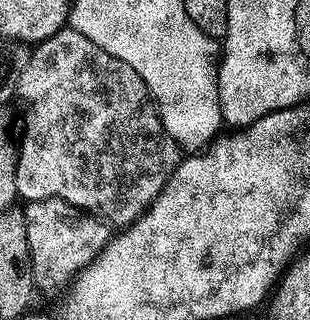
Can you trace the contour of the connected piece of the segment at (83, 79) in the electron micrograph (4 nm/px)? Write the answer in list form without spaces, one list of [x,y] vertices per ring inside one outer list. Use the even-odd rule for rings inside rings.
[[[71,28],[70,53],[82,53],[82,57],[78,57],[78,61],[82,61],[82,65],[78,65],[78,69],[74,69],[74,73],[62,73],[62,66],[54,68],[54,81],[50,81],[50,89],[38,89],[38,73],[30,73],[30,85],[18,85],[16,93],[26,93],[25,104],[30,110],[26,113],[26,130],[22,133],[22,145],[20,141],[17,146],[16,191],[23,202],[59,197],[68,203],[72,203],[78,209],[84,209],[87,213],[101,217],[111,226],[125,227],[132,224],[133,221],[137,221],[149,209],[150,204],[158,198],[159,191],[166,186],[168,179],[174,174],[174,169],[178,166],[180,146],[177,141],[173,141],[166,134],[166,128],[162,118],[158,116],[158,110],[151,98],[150,90],[142,82],[140,75],[136,75],[136,71],[132,71],[132,67],[128,67],[128,63],[108,55],[108,51],[96,47],[96,43],[92,43],[87,37],[80,35]]]

